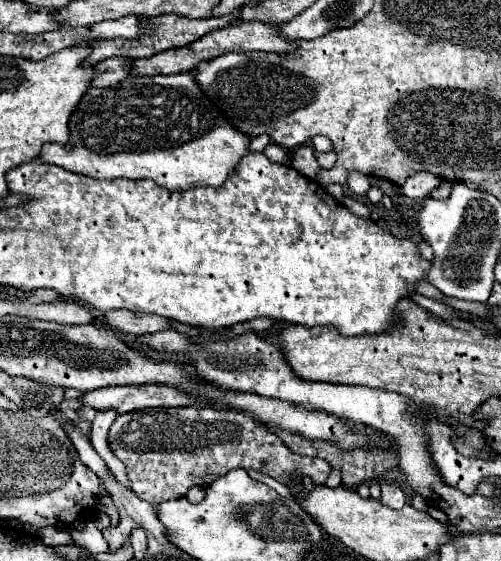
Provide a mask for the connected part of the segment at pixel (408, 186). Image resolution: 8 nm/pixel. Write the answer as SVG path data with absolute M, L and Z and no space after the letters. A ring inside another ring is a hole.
M418 172L418 174L414 174L412 178L406 180L406 184L402 186L402 194L408 196L408 198L414 198L414 200L422 200L422 198L428 198L430 192L440 182L442 180L438 176L432 176L432 174L426 174L426 172Z

